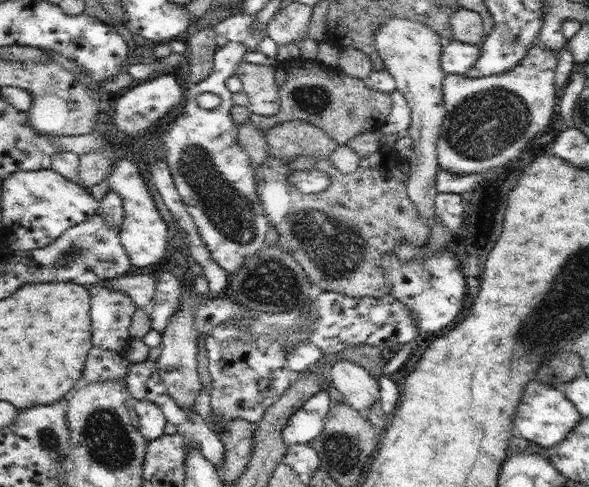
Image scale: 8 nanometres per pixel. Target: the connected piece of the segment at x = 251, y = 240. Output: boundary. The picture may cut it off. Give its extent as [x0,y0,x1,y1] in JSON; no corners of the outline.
[159,41,271,274]

